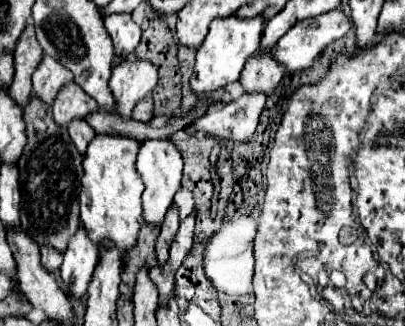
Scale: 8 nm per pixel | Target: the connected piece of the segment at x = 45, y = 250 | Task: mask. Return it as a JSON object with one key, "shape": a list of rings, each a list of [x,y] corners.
{"shape":[[[43,246],[43,248],[41,248],[41,264],[45,266],[47,272],[59,270],[61,258],[63,258],[63,254],[59,254],[57,250],[53,250],[51,246]]]}

